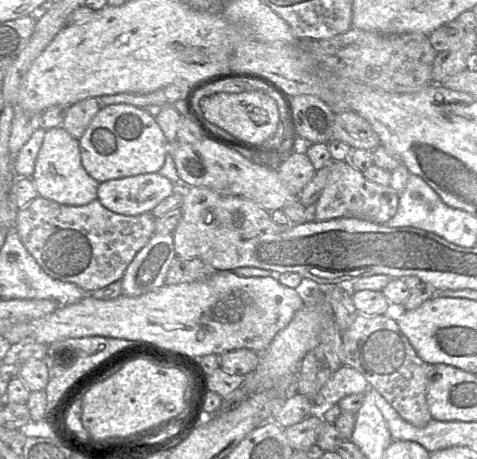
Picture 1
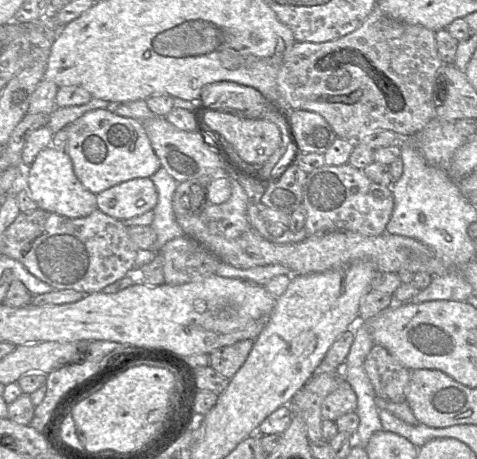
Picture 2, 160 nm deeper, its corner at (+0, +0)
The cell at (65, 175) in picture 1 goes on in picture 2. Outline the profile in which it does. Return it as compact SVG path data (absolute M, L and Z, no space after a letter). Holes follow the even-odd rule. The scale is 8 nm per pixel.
M44 148L33 163L25 168L21 185L26 188L38 208L68 218L89 216L97 209L96 195L83 186L74 172L73 163L64 150Z

